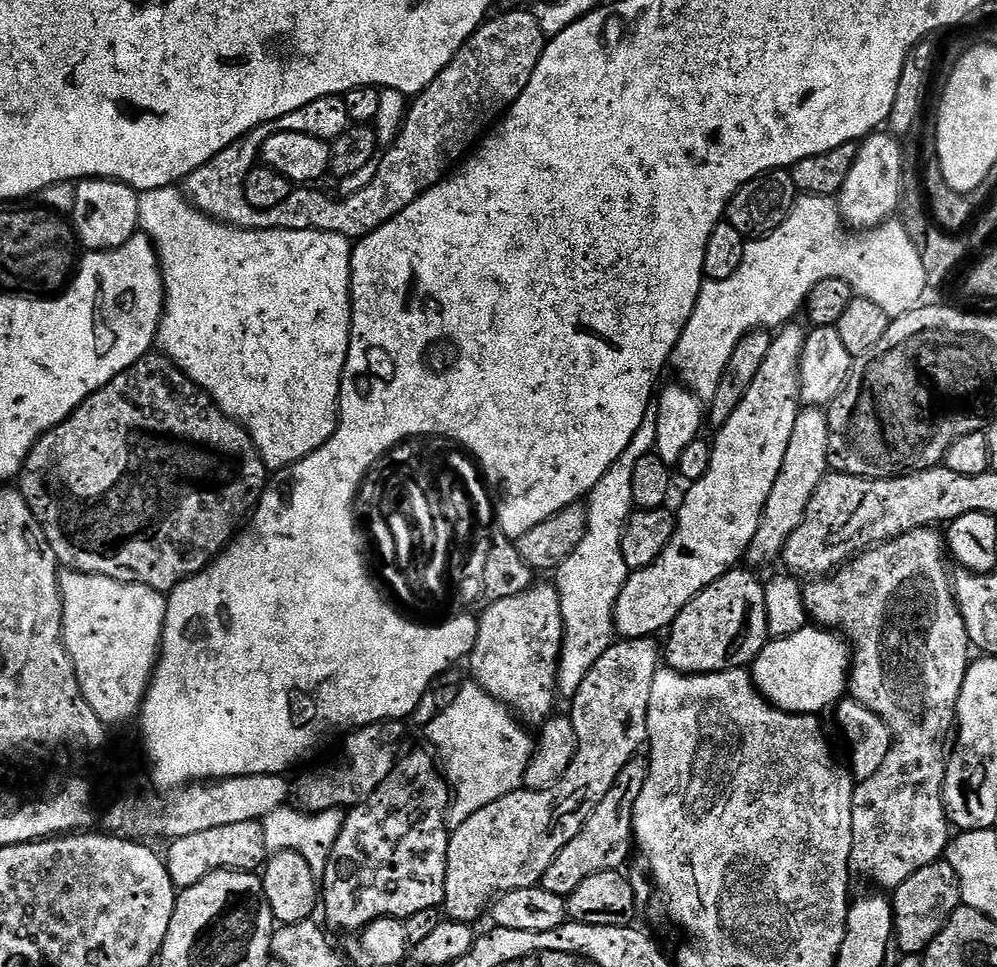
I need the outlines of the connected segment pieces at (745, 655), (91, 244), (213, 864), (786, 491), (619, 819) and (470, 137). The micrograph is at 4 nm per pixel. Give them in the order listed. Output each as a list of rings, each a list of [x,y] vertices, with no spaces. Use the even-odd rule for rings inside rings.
[[[737,566],[732,571],[722,574],[718,582],[706,586],[678,614],[671,628],[667,629],[668,648],[663,649],[662,656],[667,667],[675,672],[685,672],[687,676],[701,676],[711,672],[725,672],[731,668],[748,668],[753,660],[769,642],[768,623],[766,622],[766,594],[764,584],[752,572],[743,572]]]
[[[81,180],[76,184],[76,201],[70,210],[70,223],[77,241],[83,247],[85,244],[88,252],[109,252],[118,246],[126,246],[126,242],[137,235],[140,226],[140,193],[117,180]]]
[[[251,820],[250,822],[234,822],[234,826],[214,826],[214,830],[202,830],[199,834],[186,834],[186,838],[178,838],[177,840],[173,840],[167,846],[169,847],[168,852],[166,851],[168,873],[174,882],[174,886],[178,890],[183,890],[185,888],[189,888],[190,886],[194,886],[198,882],[202,882],[202,878],[206,878],[212,872],[256,872],[257,870],[263,869],[270,856],[270,845],[266,842],[264,825],[258,820]]]
[[[805,407],[798,414],[798,422],[794,424],[794,434],[790,436],[790,446],[786,448],[786,459],[782,462],[782,470],[778,474],[778,482],[770,492],[768,504],[758,526],[758,534],[754,534],[754,542],[748,547],[747,563],[768,564],[771,560],[781,559],[786,542],[794,530],[802,522],[806,514],[806,506],[810,506],[810,498],[814,490],[824,481],[830,471],[828,447],[830,446],[830,426],[827,411]]]
[[[637,754],[630,762],[626,762],[622,774],[618,774],[614,786],[606,794],[606,798],[598,802],[594,814],[590,814],[582,830],[578,830],[578,834],[570,838],[566,846],[562,846],[558,858],[550,862],[550,870],[546,870],[546,874],[540,879],[539,887],[550,890],[550,894],[566,898],[571,892],[578,890],[578,886],[582,886],[586,878],[599,872],[610,872],[625,867],[624,859],[627,858],[628,851],[633,851],[634,848],[632,811],[648,777],[648,760],[642,757],[643,755]]]
[[[508,10],[503,13],[505,16],[493,15],[487,22],[481,24],[480,29],[461,46],[458,54],[448,63],[446,70],[442,70],[442,74],[438,74],[438,78],[434,78],[434,82],[430,82],[430,86],[426,86],[426,90],[411,101],[407,115],[403,119],[403,125],[391,141],[392,149],[385,156],[383,153],[379,157],[380,169],[378,174],[374,174],[374,182],[370,182],[370,186],[358,190],[353,196],[346,196],[336,201],[323,196],[320,192],[312,192],[316,190],[294,190],[290,198],[286,198],[282,206],[274,206],[274,210],[254,210],[254,206],[246,202],[244,193],[246,174],[251,168],[257,167],[261,159],[260,151],[266,138],[279,132],[305,132],[331,142],[348,131],[350,121],[346,114],[344,97],[327,96],[318,98],[318,102],[310,102],[310,106],[302,106],[300,112],[286,114],[274,122],[258,126],[252,132],[244,135],[241,140],[236,140],[230,146],[226,146],[226,150],[210,158],[206,166],[189,174],[186,181],[188,199],[201,212],[207,212],[208,215],[215,216],[217,220],[235,228],[246,230],[278,230],[279,228],[282,230],[310,230],[314,228],[318,232],[336,232],[339,236],[346,237],[349,242],[363,239],[374,230],[381,228],[386,222],[390,222],[398,214],[402,214],[406,206],[413,204],[419,196],[426,194],[435,184],[445,179],[453,171],[454,165],[465,159],[464,151],[468,147],[471,149],[507,113],[522,94],[522,90],[526,90],[530,82],[530,74],[534,74],[540,56],[544,52],[546,38],[538,26],[535,11],[524,11]]]

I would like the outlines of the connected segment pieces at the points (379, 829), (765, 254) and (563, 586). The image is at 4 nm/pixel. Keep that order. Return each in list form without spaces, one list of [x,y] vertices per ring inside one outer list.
[[[427,747],[425,748],[416,748],[413,752],[405,751],[397,760],[394,770],[388,775],[386,782],[382,782],[382,786],[378,786],[378,790],[374,790],[374,794],[370,794],[370,798],[366,798],[361,804],[356,804],[347,809],[345,816],[348,817],[345,818],[344,825],[339,825],[336,838],[330,845],[326,863],[322,868],[322,912],[324,908],[325,918],[334,927],[341,928],[344,932],[356,934],[378,919],[407,918],[418,914],[418,910],[440,908],[443,905],[444,887],[446,886],[446,862],[448,861],[448,838],[450,835],[450,825],[447,818],[450,807],[450,785],[438,767],[437,757]]]
[[[799,195],[796,204],[787,216],[786,222],[778,226],[769,236],[761,236],[745,243],[742,254],[742,266],[730,278],[721,280],[705,279],[700,285],[700,293],[696,299],[694,310],[690,314],[690,322],[686,322],[686,330],[682,330],[682,338],[678,338],[676,348],[672,351],[671,363],[676,364],[683,383],[701,402],[710,402],[714,394],[718,394],[718,382],[722,382],[722,374],[728,370],[734,350],[742,338],[752,332],[761,330],[779,330],[789,323],[801,311],[810,290],[818,286],[826,278],[838,278],[852,287],[853,293],[861,300],[874,302],[874,306],[882,306],[890,318],[905,316],[915,308],[921,307],[924,292],[929,291],[926,278],[926,266],[920,257],[920,248],[910,238],[899,219],[884,221],[877,228],[867,230],[849,230],[844,217],[840,215],[839,203],[831,196]]]
[[[650,407],[646,410],[646,418],[642,418],[642,426],[638,426],[638,434],[634,434],[630,446],[622,450],[622,458],[602,474],[602,482],[588,493],[588,525],[582,542],[578,542],[578,550],[555,569],[554,587],[560,595],[564,619],[564,646],[560,650],[560,667],[556,670],[561,697],[571,698],[575,694],[578,686],[582,686],[582,678],[590,674],[590,666],[594,666],[594,662],[598,662],[598,658],[602,658],[614,643],[614,606],[630,575],[626,558],[622,558],[624,527],[634,511],[634,485],[630,478],[634,478],[634,462],[655,449],[657,438],[658,414],[655,407]]]

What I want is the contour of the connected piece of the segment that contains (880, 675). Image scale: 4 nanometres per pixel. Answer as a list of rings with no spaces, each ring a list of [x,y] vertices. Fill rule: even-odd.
[[[935,527],[919,528],[913,532],[907,532],[898,538],[887,540],[884,544],[877,544],[867,552],[860,553],[848,561],[844,567],[837,568],[834,574],[813,579],[803,585],[804,601],[811,623],[825,630],[831,630],[850,642],[851,651],[854,653],[850,660],[850,675],[848,677],[848,692],[851,699],[857,700],[866,710],[878,714],[878,718],[882,718],[882,722],[886,722],[889,732],[892,733],[892,746],[886,754],[886,762],[882,762],[882,766],[878,766],[878,770],[873,776],[860,780],[852,790],[852,871],[857,877],[865,876],[866,879],[873,880],[874,883],[888,888],[884,890],[894,890],[898,886],[902,886],[902,882],[906,882],[906,878],[910,878],[910,874],[922,870],[922,866],[930,866],[935,860],[941,859],[945,855],[950,841],[950,833],[948,834],[950,821],[944,813],[946,749],[949,747],[950,737],[954,732],[956,707],[962,690],[962,682],[968,673],[970,645],[966,622],[962,618],[960,607],[956,604],[954,580],[950,572],[948,576],[949,561],[946,559],[946,540],[941,533],[939,536],[936,532],[939,531]]]

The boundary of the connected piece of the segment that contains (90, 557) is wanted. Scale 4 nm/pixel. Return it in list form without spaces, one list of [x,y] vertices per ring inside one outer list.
[[[149,354],[133,368],[118,374],[106,386],[90,394],[87,400],[83,400],[72,411],[70,419],[54,426],[45,436],[40,437],[40,441],[30,450],[18,477],[18,491],[23,494],[34,518],[42,526],[56,555],[57,565],[73,572],[89,572],[114,578],[123,584],[150,586],[167,594],[189,576],[198,574],[208,567],[232,543],[241,531],[242,525],[256,511],[256,504],[262,498],[265,488],[269,487],[268,476],[270,469],[264,464],[260,451],[252,443],[248,431],[220,411],[220,407],[212,401],[211,396],[198,387],[173,360],[163,354]]]

